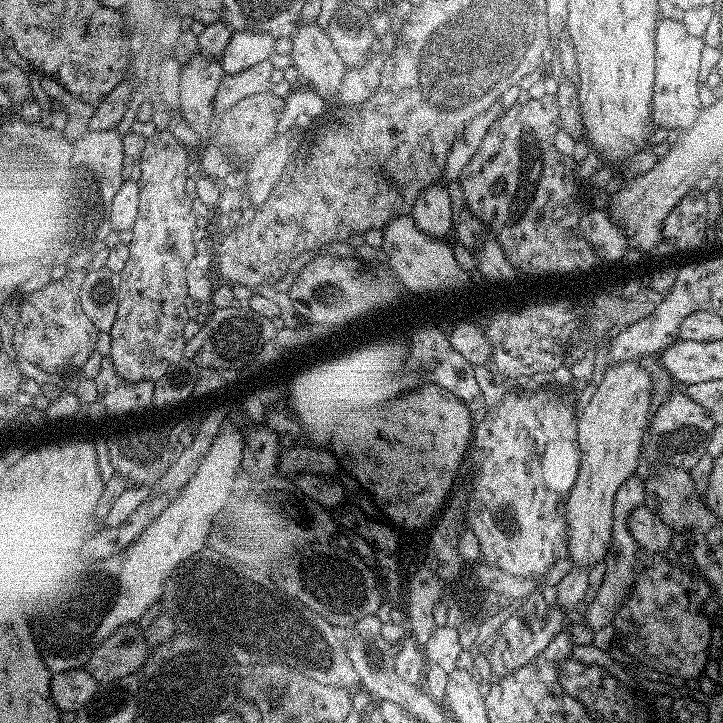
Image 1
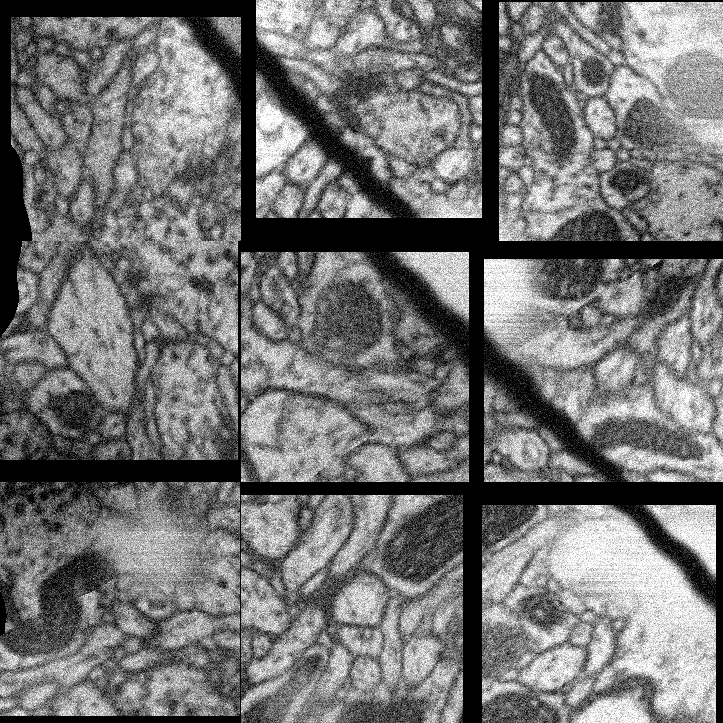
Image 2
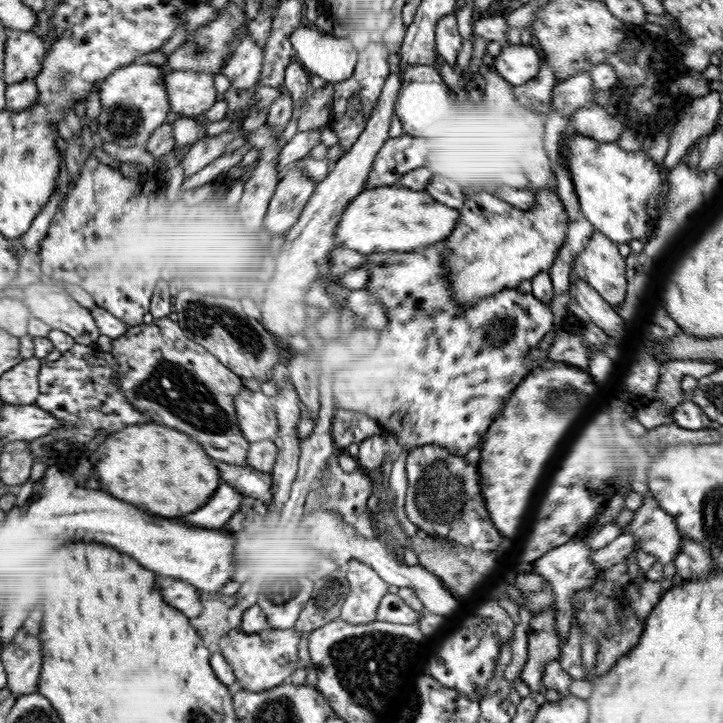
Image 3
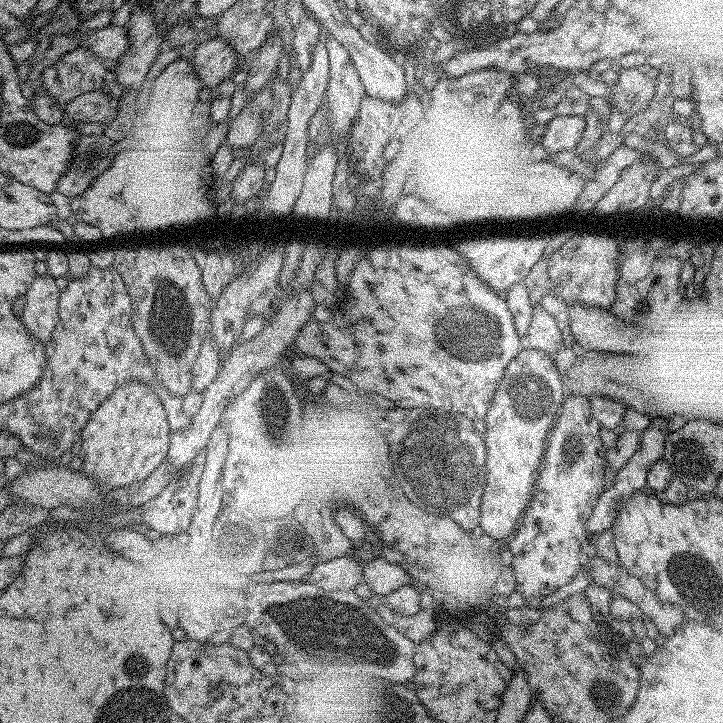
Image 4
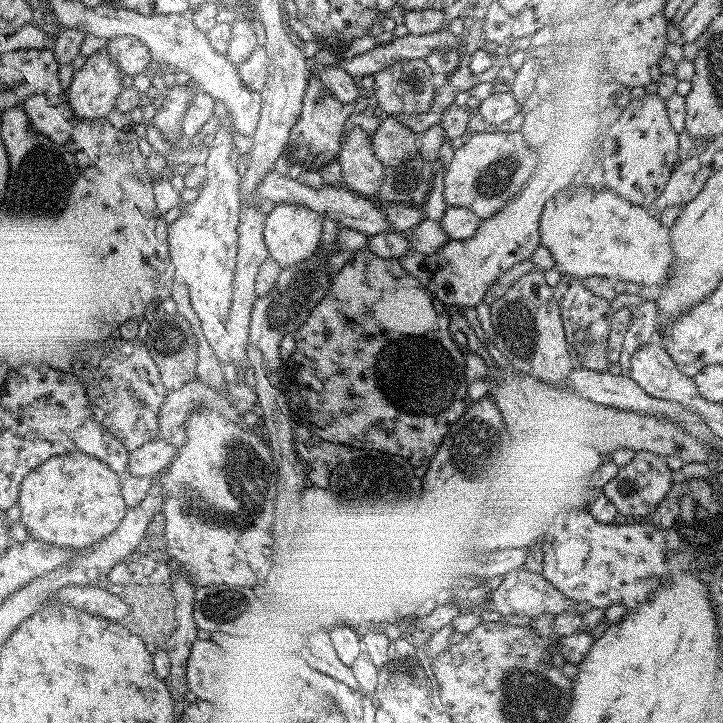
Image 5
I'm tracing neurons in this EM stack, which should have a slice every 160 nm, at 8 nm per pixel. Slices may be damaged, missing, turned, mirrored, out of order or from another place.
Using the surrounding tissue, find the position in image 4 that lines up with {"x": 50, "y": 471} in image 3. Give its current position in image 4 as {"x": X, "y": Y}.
{"x": 40, "y": 444}

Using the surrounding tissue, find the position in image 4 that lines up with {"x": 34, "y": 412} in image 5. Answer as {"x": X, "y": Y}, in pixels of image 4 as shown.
{"x": 99, "y": 338}

